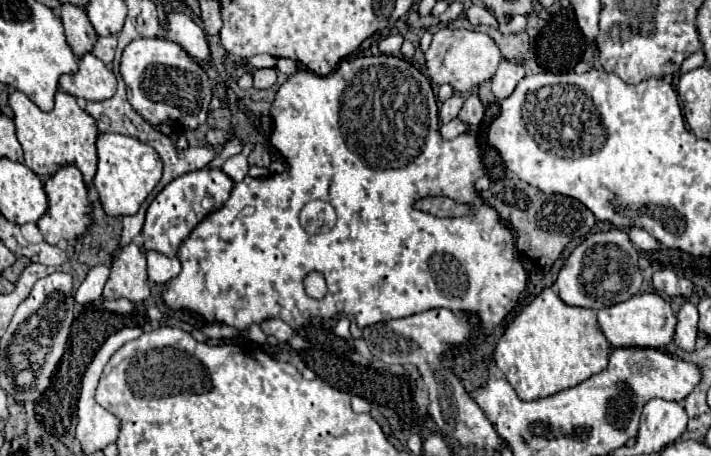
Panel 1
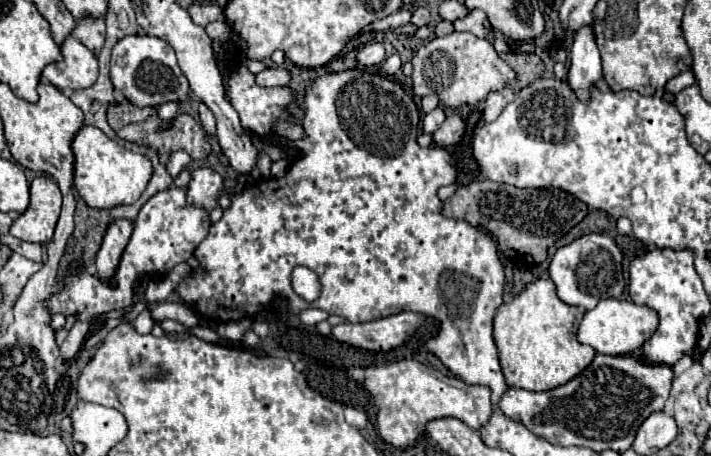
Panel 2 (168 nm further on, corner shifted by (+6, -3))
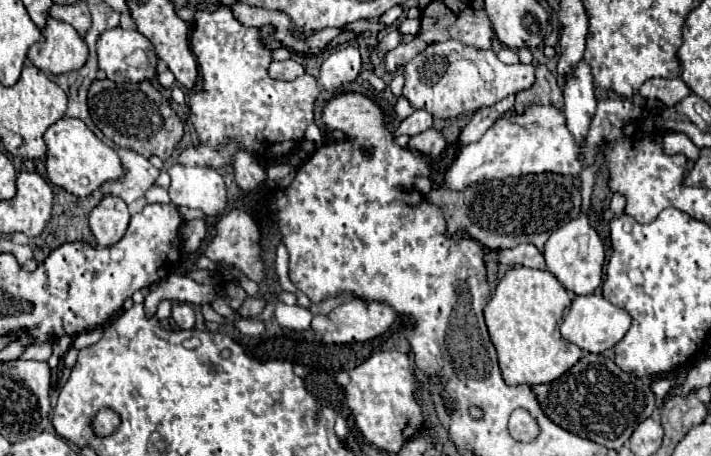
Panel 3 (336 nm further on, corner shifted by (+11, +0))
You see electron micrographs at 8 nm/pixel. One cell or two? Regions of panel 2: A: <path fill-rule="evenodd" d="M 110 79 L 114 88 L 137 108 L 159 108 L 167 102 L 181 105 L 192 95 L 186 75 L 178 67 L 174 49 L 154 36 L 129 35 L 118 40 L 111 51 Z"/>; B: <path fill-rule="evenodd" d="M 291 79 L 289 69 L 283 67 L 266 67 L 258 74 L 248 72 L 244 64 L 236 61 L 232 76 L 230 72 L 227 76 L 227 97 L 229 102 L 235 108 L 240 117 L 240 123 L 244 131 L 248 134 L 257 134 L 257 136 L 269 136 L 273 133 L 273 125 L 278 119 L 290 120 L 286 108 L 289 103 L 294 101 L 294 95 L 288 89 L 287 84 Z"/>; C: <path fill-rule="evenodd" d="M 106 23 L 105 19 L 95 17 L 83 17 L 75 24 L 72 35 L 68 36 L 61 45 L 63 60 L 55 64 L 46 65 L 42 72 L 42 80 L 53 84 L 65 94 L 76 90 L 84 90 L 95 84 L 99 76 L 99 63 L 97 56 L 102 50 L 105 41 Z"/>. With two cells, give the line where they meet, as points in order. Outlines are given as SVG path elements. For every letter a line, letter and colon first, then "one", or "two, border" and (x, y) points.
A: one
B: two, border (255, 75), (254, 80), (263, 87), (286, 87)
C: two, border (71, 35), (84, 45), (96, 57)

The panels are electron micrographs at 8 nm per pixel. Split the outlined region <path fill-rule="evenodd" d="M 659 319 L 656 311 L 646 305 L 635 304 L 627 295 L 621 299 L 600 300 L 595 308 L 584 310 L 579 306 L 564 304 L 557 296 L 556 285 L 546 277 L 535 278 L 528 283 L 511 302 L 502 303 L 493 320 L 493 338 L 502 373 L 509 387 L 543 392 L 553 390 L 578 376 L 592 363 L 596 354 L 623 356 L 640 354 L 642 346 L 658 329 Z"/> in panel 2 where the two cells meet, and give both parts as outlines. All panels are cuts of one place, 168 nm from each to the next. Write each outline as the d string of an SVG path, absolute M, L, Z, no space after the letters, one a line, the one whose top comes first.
M546 277L535 278L511 302L502 303L493 320L493 338L506 385L532 392L543 392L566 384L584 371L597 354L594 348L577 340L577 328L585 312L587 311L579 306L564 304L557 296L554 282Z
M627 295L621 299L600 300L595 308L584 313L582 322L577 328L577 340L587 344L599 354L623 356L640 354L642 346L658 329L659 319L656 311L646 305L635 304Z

